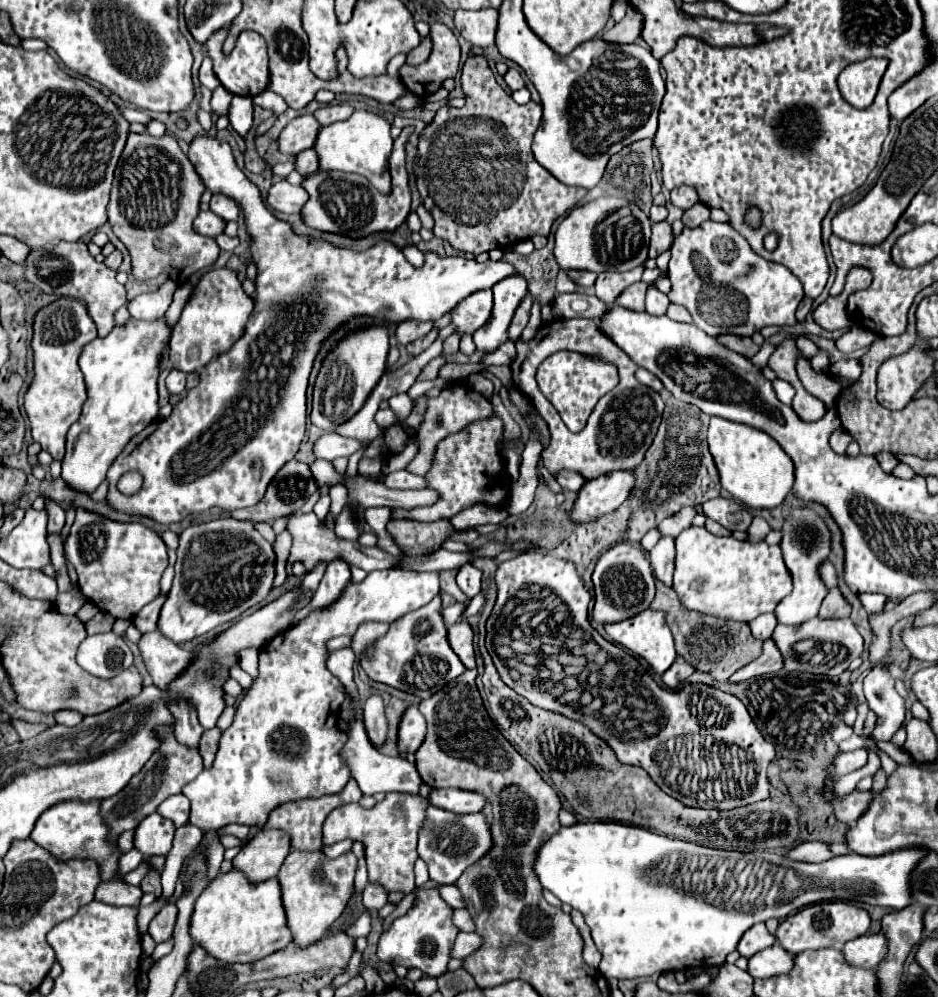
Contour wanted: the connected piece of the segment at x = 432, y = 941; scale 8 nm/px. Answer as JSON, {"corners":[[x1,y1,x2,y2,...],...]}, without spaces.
{"corners":[[423,888,417,892,417,904,401,918,397,918,387,932,379,938,377,958,381,964,401,964,405,968,419,968,427,976,441,976,447,972,449,950,457,936,457,928,451,922,453,908,447,906,435,888]]}

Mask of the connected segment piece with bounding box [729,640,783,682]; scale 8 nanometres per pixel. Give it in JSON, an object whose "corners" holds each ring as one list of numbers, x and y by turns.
{"corners":[[765,640,763,642,763,652,757,660,753,660,751,664,739,668,731,678,729,682,743,682,743,680,749,680,749,678,755,678,755,676,763,676,763,674,775,674,783,668,783,660,781,660,781,654,777,652,777,646,773,644,773,640]]}

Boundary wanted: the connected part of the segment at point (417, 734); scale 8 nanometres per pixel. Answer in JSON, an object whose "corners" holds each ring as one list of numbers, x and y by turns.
{"corners":[[409,706,399,722,399,730,397,730,397,750,401,754,407,752,417,752,417,748,421,746,425,738,425,718,423,714,415,708]]}

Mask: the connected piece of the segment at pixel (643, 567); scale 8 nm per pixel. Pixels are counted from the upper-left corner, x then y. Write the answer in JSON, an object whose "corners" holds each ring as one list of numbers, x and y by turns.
{"corners":[[629,542,615,544,597,560,593,572,593,586,595,586,593,622,599,626,617,624,627,618,633,618,645,608,649,608,655,598,655,576,645,558,645,552,637,544]]}

